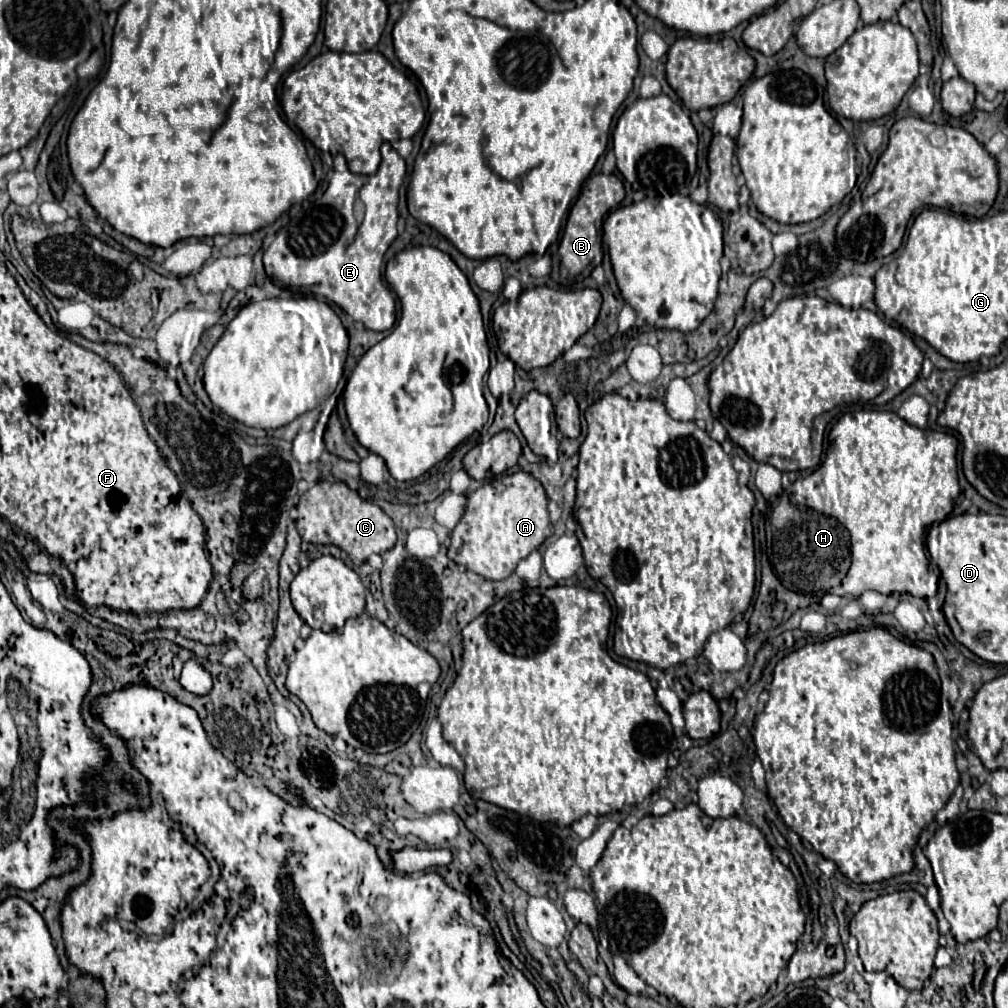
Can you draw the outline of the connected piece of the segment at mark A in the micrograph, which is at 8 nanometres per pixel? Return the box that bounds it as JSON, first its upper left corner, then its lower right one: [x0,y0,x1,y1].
[447,472,551,580]

